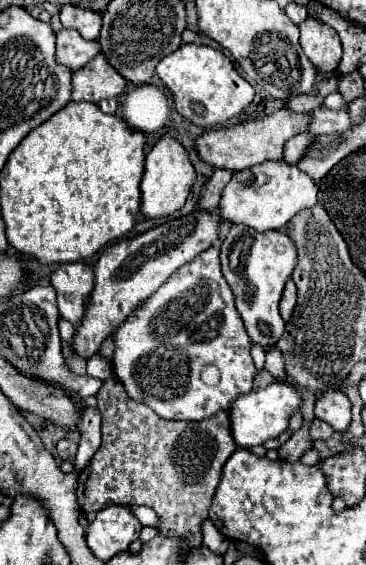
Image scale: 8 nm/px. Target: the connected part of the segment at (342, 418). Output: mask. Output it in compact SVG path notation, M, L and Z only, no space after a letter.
M326 390L316 398L314 416L326 420L336 432L344 432L350 424L350 400L340 390Z

